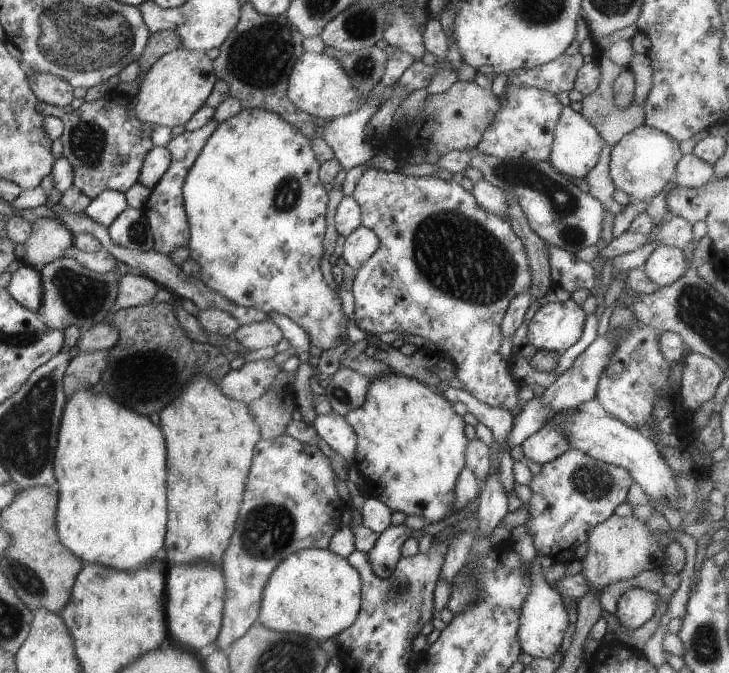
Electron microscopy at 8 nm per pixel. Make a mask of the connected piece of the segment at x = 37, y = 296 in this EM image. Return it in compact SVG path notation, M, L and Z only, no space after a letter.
M18 262L12 268L12 278L7 289L16 302L38 312L44 290L41 274L33 266Z

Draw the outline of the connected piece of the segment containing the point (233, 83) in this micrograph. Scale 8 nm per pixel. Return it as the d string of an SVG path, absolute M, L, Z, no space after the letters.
M247 1L241 4L240 20L221 44L220 55L213 60L213 67L217 78L229 84L230 96L238 100L244 109L257 108L275 112L312 140L318 136L314 128L319 122L311 114L298 109L287 91L289 74L297 58L305 51L304 37L290 24L286 15L263 15Z

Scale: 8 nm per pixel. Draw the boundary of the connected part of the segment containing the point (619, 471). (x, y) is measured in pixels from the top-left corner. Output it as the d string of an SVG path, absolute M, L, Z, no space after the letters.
M576 449L564 451L558 458L542 465L540 474L533 476L528 485L532 496L524 504L529 508L529 519L524 525L528 526L534 535L534 546L538 552L543 552L555 562L568 565L576 560L576 549L587 542L590 531L601 522L614 515L614 509L622 502L626 502L626 495L630 485L634 483L628 469L604 461L597 461Z

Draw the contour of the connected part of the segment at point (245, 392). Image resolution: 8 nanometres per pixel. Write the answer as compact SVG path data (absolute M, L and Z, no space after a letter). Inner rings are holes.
M272 359L251 361L244 363L239 369L231 369L220 380L218 385L223 390L223 393L228 395L228 398L250 404L254 399L260 398L269 389L281 370L280 365L274 363Z

